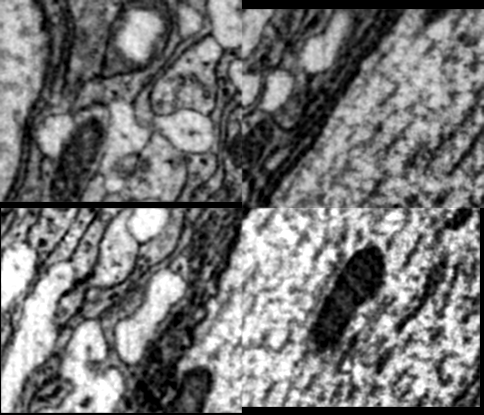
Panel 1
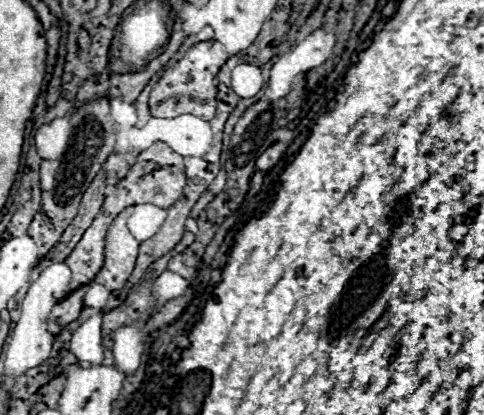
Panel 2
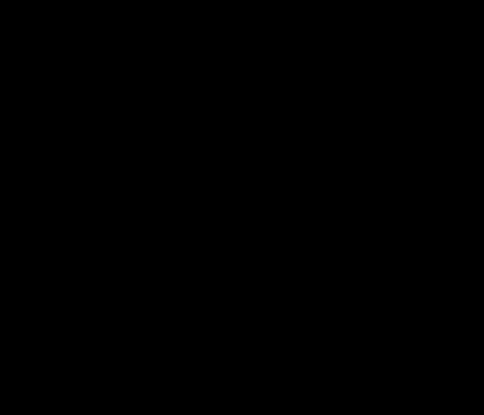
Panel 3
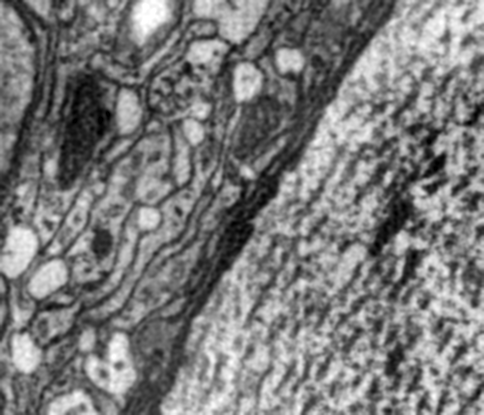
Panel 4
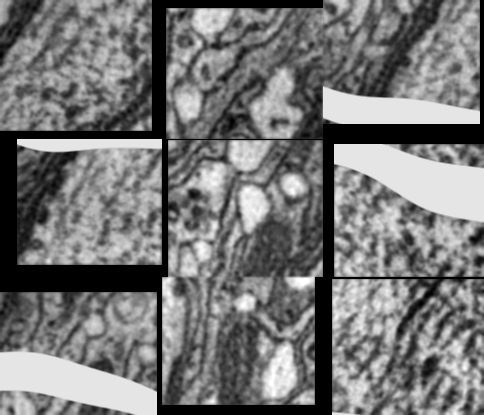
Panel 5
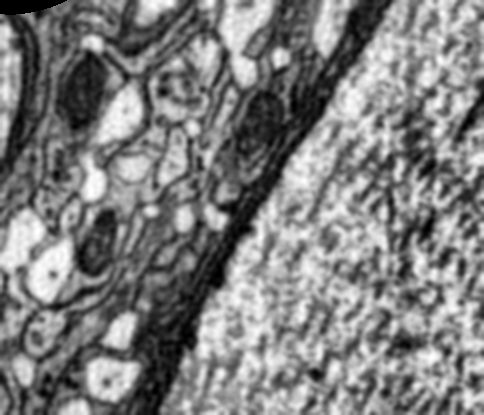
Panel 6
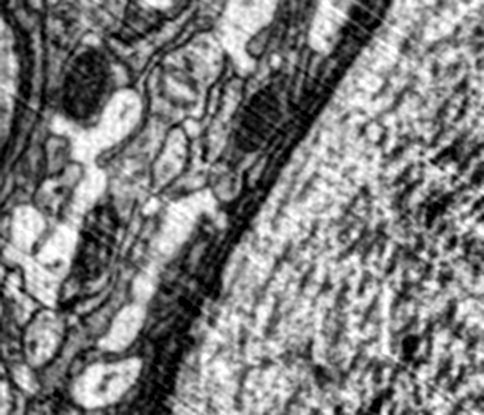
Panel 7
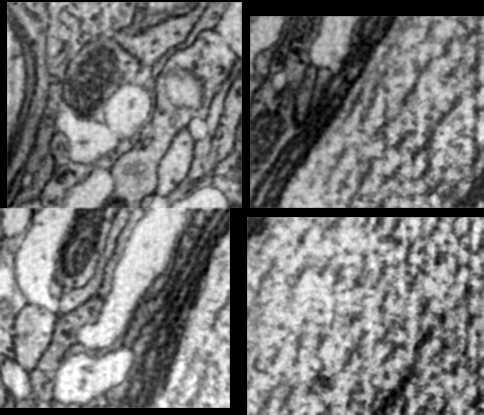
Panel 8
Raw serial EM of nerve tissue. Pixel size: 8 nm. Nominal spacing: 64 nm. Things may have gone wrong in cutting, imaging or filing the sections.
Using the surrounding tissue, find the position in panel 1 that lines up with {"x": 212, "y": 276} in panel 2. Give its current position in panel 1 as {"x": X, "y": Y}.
{"x": 213, "y": 274}

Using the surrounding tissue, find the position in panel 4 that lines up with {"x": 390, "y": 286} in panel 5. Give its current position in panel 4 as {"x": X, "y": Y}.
{"x": 378, "y": 168}

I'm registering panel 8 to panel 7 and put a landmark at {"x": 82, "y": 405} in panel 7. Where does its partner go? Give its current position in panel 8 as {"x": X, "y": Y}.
{"x": 70, "y": 398}

